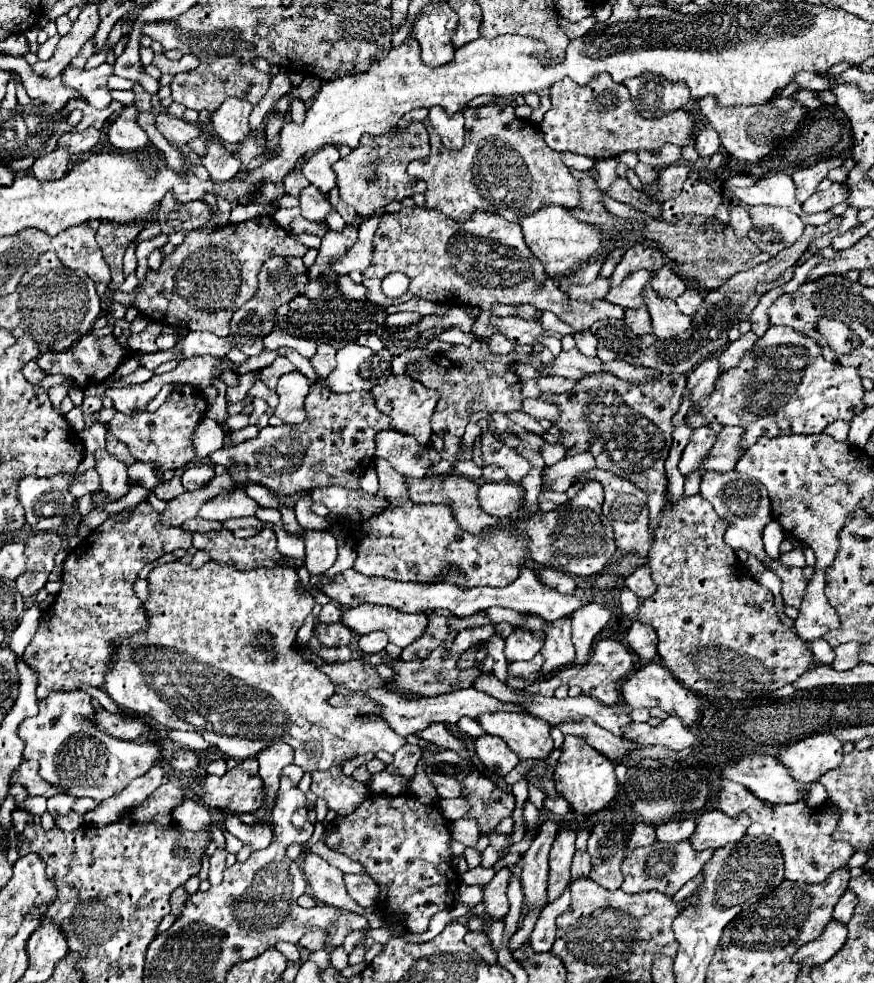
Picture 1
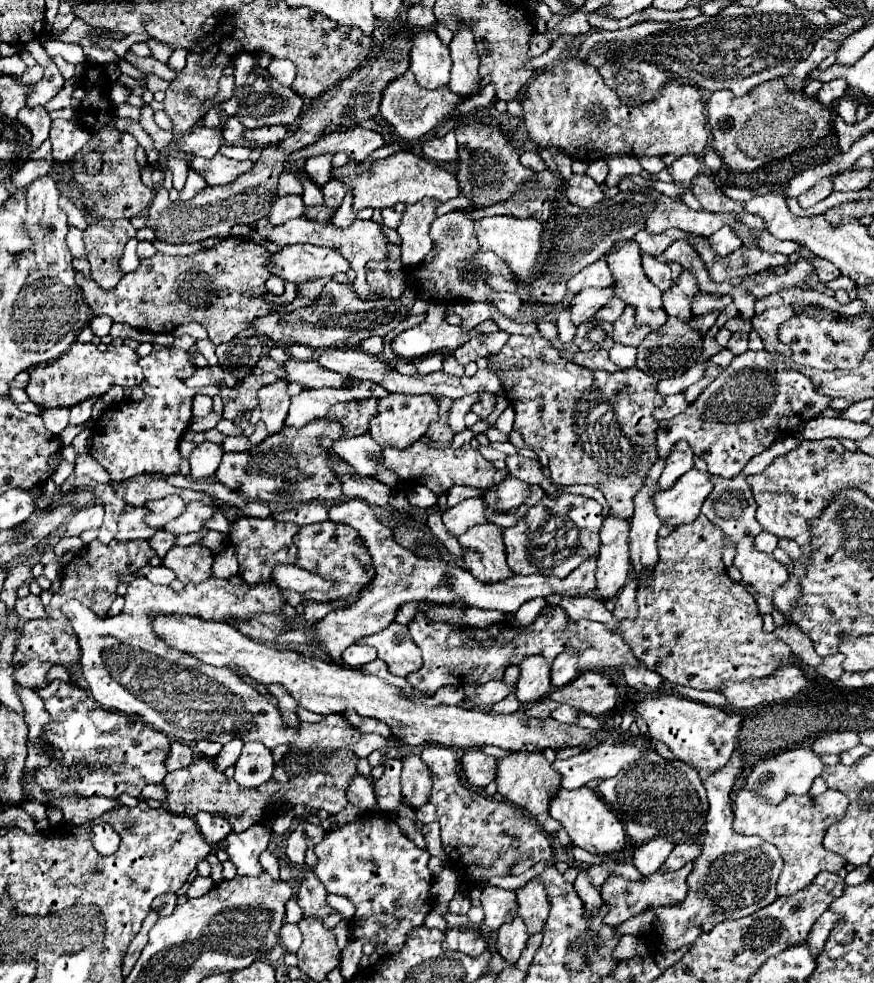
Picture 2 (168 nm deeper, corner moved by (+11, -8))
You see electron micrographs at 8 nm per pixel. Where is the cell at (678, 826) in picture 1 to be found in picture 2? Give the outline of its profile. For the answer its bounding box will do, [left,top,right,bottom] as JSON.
[633,838,675,876]

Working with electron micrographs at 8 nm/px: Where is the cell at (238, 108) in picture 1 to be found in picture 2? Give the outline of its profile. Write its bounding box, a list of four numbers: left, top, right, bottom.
[175,116,227,158]

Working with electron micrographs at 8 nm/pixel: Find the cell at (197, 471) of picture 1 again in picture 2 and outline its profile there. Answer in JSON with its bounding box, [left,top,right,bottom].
[145,496,185,528]

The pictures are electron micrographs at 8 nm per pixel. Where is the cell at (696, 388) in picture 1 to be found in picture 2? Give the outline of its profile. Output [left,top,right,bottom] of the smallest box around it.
[653,394,687,420]

